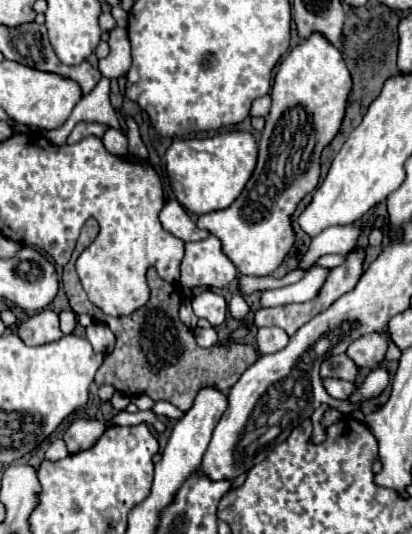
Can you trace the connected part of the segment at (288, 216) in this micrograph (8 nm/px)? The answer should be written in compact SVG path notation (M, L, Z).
M314 33L280 63L270 89L272 107L268 95L252 103L250 117L268 115L264 135L258 141L256 169L230 207L198 219L200 229L210 231L222 241L222 251L242 275L272 275L290 253L296 241L292 215L300 201L318 187L320 155L342 125L350 89L350 73L340 51L322 35Z

